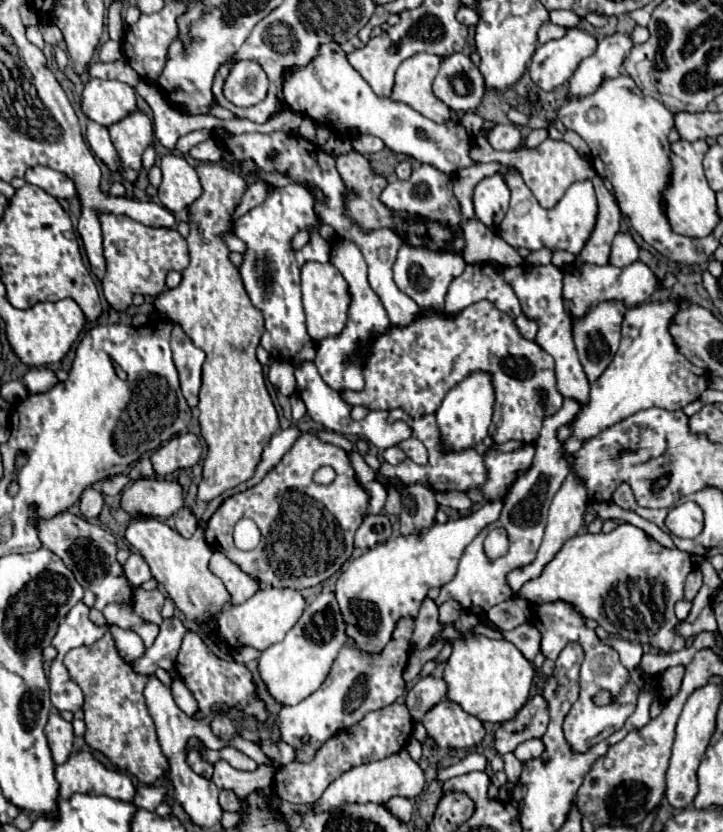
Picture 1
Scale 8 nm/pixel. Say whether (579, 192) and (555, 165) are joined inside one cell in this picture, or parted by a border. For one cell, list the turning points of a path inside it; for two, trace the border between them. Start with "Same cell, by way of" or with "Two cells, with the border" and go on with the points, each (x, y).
Two cells, with the border (555, 207), (574, 183), (585, 181), (586, 179), (591, 181)

